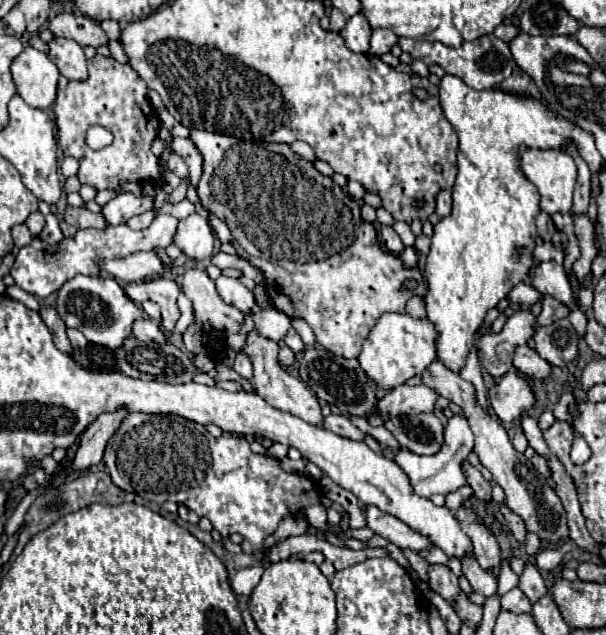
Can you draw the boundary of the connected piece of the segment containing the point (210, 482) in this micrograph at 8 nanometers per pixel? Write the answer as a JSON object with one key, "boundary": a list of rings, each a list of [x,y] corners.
{"boundary":[[[128,414],[116,434],[108,440],[104,464],[112,476],[112,482],[118,488],[126,492],[136,492],[144,500],[152,500],[158,504],[166,500],[184,504],[198,516],[206,516],[222,536],[230,536],[234,532],[242,534],[242,552],[246,554],[266,552],[264,538],[272,536],[286,516],[304,516],[306,508],[322,504],[322,494],[310,478],[282,470],[280,462],[272,456],[254,454],[246,438],[228,432],[224,432],[220,438],[214,438],[206,432],[202,424],[172,414]]]}

